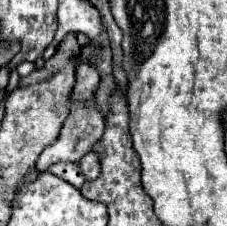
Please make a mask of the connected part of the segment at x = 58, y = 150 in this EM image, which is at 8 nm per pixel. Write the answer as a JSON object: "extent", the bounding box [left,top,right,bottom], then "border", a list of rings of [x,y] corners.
{"extent":[37,62,105,172],"border":[[[83,62],[81,66],[77,66],[77,72],[75,72],[75,86],[73,86],[73,106],[75,110],[71,110],[69,118],[65,120],[61,132],[59,132],[59,138],[55,144],[47,146],[39,160],[37,160],[37,170],[39,172],[45,172],[51,164],[57,164],[57,162],[79,162],[87,152],[93,150],[93,146],[101,140],[103,132],[105,132],[105,122],[103,122],[103,116],[101,112],[95,108],[95,102],[93,102],[93,94],[97,90],[97,84],[99,84],[99,74],[95,70],[93,64],[89,62]]]}

